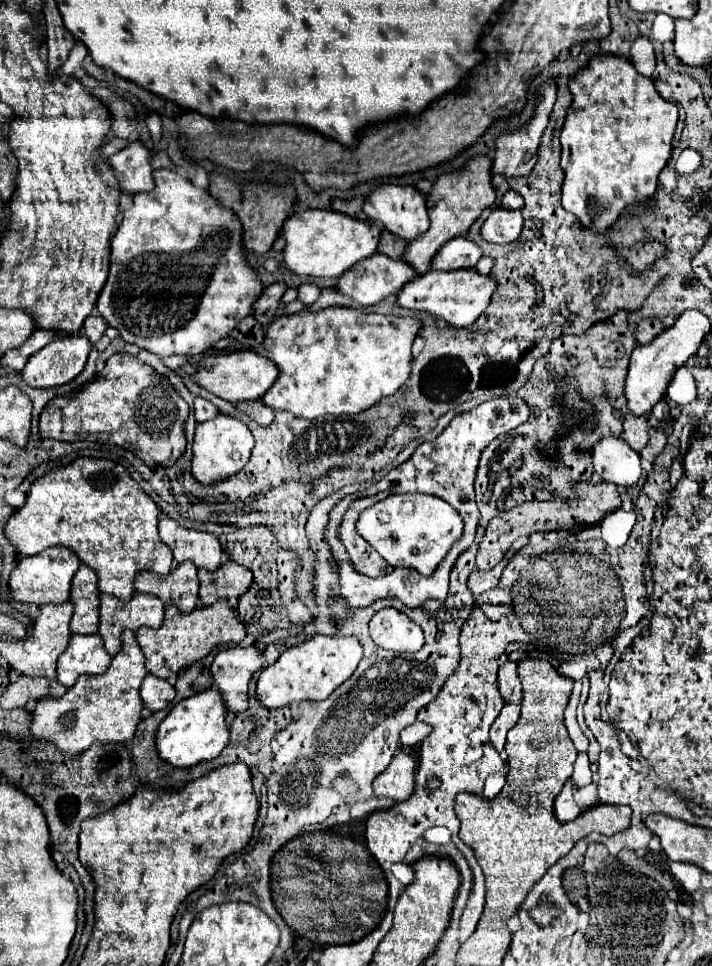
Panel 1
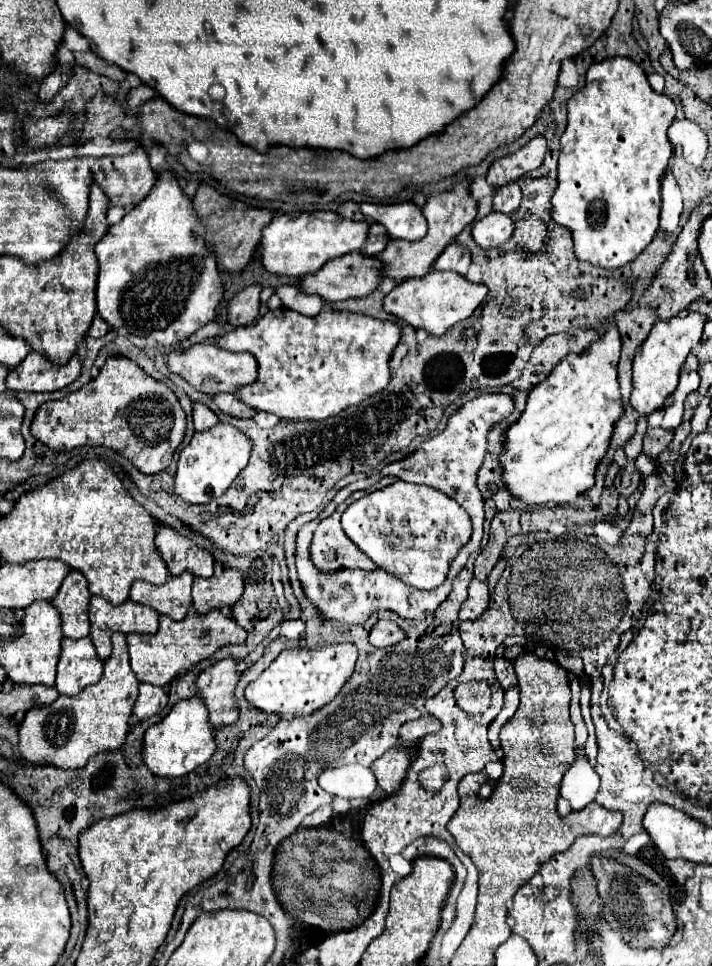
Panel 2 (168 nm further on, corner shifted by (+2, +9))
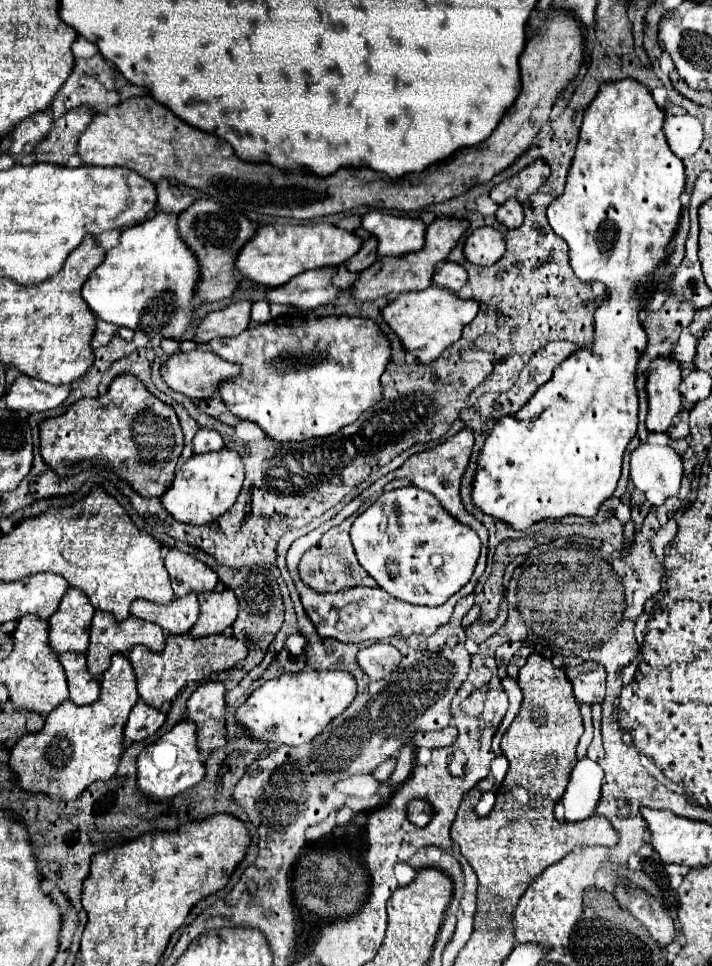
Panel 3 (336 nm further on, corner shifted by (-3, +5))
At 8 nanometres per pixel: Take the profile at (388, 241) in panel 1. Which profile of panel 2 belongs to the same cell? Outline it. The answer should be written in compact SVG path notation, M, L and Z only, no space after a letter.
M372 224L370 232L368 232L366 246L362 248L362 252L368 254L368 256L376 256L386 248L388 242L390 242L390 236L388 236L388 232L384 232L384 226L382 224Z

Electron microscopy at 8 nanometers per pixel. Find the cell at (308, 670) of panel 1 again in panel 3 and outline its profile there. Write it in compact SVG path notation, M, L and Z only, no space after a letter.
M303 670L297 674L283 674L275 680L267 680L257 688L243 706L237 708L235 720L247 730L253 740L261 740L269 746L301 746L311 742L333 718L345 712L355 698L355 678L343 670Z

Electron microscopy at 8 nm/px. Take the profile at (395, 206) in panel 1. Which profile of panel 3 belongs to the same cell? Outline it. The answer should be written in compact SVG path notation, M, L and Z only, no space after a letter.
M373 210L363 216L361 226L377 238L379 256L403 256L423 248L425 224L421 220Z

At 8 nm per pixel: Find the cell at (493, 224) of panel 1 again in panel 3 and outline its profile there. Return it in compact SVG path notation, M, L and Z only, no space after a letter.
M491 226L477 228L465 240L463 254L471 264L493 266L505 252L503 234Z

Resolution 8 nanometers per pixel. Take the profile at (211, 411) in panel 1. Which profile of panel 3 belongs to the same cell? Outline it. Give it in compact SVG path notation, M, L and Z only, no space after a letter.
M199 430L193 438L193 454L205 454L205 452L217 452L225 448L223 438L215 430Z

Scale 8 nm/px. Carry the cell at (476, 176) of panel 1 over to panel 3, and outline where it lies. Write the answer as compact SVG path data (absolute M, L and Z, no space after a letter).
M439 218L433 224L427 226L425 232L425 246L419 252L405 254L401 258L379 258L373 266L369 266L365 272L361 272L355 282L353 282L353 296L359 302L371 302L389 294L399 294L399 292L419 292L431 286L431 278L435 272L435 266L443 262L451 248L459 242L461 234L469 228L467 220L455 220L455 218Z

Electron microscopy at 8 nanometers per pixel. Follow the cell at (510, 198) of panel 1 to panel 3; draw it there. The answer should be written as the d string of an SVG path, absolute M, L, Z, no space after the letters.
M507 200L507 204L501 204L495 216L509 230L519 228L523 224L523 208L517 200Z

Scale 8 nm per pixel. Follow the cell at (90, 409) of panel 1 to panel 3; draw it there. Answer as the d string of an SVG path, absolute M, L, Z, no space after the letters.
M129 374L117 376L111 382L107 394L99 398L81 398L75 404L71 404L63 416L43 420L39 426L39 434L41 434L41 456L51 470L57 472L63 466L77 466L85 460L97 460L103 466L111 468L121 480L131 484L131 488L145 498L161 496L169 488L169 484L175 478L177 458L181 456L183 450L183 432L175 416L175 410L169 404L157 400L141 384L141 380Z

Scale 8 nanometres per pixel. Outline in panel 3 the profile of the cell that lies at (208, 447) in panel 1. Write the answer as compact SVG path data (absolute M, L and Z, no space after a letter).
M229 448L193 456L181 466L181 470L177 470L171 488L161 496L161 506L179 522L197 526L209 524L217 516L223 516L235 504L243 484L243 474L245 470L241 456Z

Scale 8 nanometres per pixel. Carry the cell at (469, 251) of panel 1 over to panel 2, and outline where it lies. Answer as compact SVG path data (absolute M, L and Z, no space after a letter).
M456 240L448 244L448 248L434 262L436 270L454 270L462 276L468 272L468 266L470 266L470 252Z

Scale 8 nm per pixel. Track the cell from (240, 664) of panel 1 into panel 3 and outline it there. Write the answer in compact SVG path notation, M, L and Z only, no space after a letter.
M205 682L201 684L193 696L187 700L187 714L185 720L197 726L197 748L199 752L213 752L227 744L225 738L225 686L221 682Z

